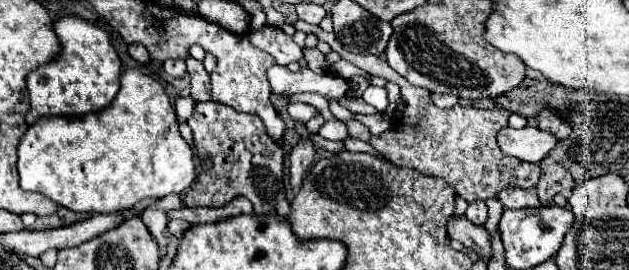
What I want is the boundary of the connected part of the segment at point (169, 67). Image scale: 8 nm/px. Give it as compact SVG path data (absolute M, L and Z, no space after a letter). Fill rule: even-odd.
M168 59L168 61L164 61L162 67L164 67L164 71L166 71L170 77L176 77L176 79L184 77L184 73L186 73L186 63L180 61L180 59Z

